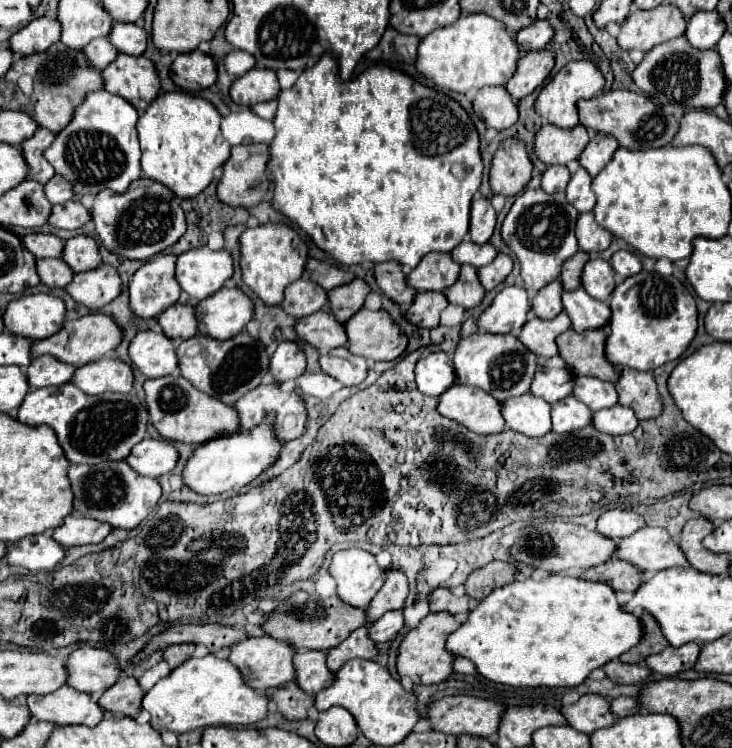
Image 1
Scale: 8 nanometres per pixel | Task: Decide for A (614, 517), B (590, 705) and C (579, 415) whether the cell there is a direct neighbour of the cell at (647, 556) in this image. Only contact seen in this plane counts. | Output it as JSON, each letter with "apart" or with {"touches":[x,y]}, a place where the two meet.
{"A":{"touches":[630,534]},"B":"apart","C":"apart"}

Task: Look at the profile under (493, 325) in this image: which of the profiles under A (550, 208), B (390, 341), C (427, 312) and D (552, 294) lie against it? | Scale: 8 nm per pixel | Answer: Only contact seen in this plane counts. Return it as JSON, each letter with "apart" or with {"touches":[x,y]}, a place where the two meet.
{"A":{"touches":[525,289]},"B":"apart","C":"apart","D":{"touches":[531,305]}}

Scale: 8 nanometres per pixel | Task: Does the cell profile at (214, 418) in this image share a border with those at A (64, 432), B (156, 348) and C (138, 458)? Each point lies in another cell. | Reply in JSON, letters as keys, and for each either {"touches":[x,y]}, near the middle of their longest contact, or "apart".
{"A":{"touches":[148,411]},"B":{"touches":[163,376]},"C":{"touches":[168,439]}}

